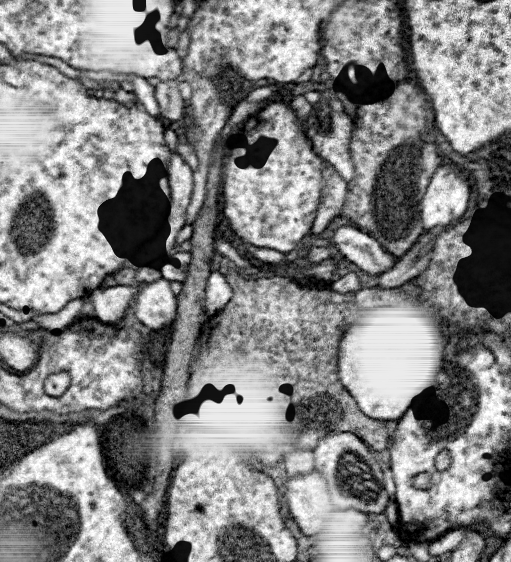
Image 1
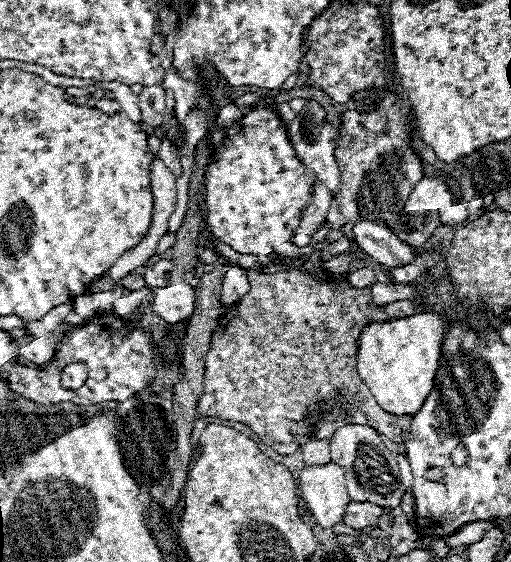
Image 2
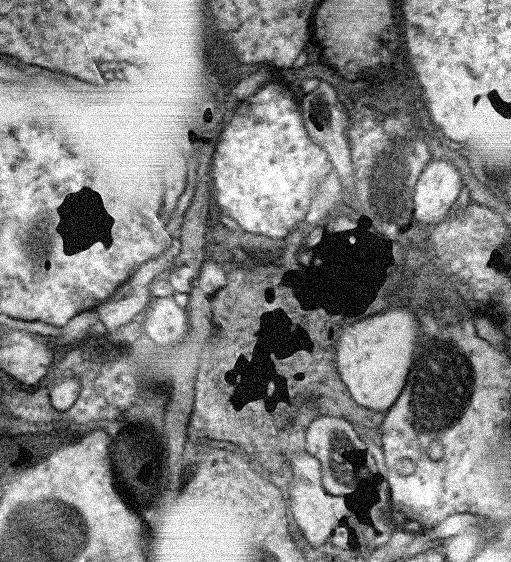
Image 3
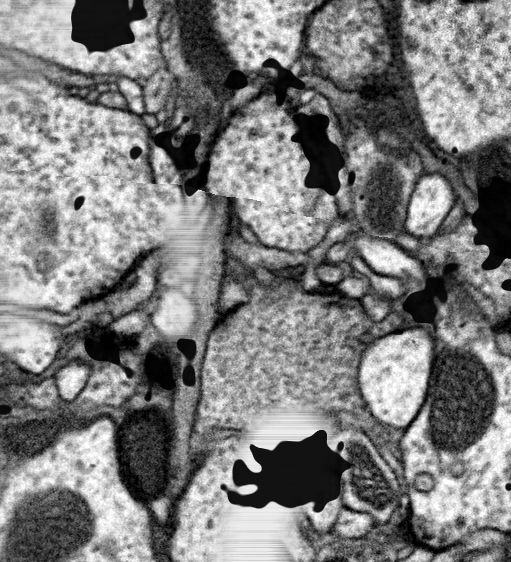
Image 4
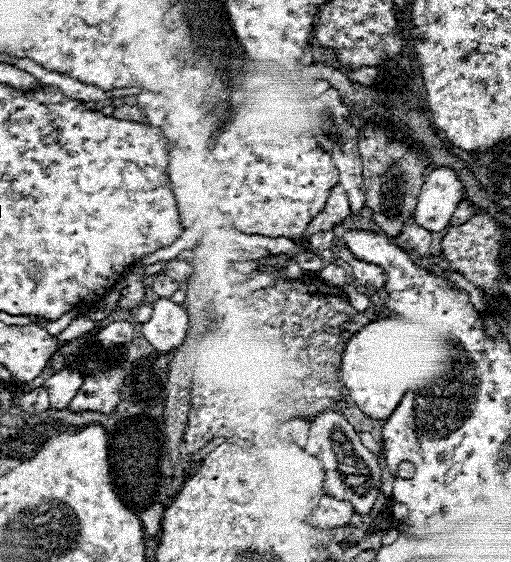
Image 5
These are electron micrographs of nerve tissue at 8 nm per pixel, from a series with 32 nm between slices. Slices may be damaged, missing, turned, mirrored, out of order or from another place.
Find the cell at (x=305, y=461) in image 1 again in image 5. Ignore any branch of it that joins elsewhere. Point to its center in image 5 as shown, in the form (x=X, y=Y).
(x=297, y=428)

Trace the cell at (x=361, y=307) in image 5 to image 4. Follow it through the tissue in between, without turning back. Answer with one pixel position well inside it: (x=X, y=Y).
(x=377, y=311)

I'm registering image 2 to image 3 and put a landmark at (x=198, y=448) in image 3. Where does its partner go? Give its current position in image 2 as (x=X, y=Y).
(x=208, y=428)

